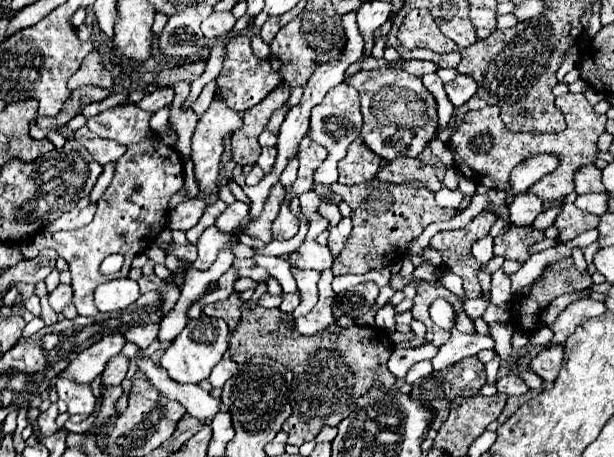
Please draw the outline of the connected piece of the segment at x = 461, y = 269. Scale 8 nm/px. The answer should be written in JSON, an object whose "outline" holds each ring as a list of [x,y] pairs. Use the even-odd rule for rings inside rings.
{"outline":[[[481,213],[467,227],[457,231],[441,231],[431,239],[431,247],[441,253],[441,265],[462,278],[464,291],[470,299],[482,296],[477,279],[481,265],[474,258],[471,248],[475,241],[487,237],[493,223],[495,217]]]}

